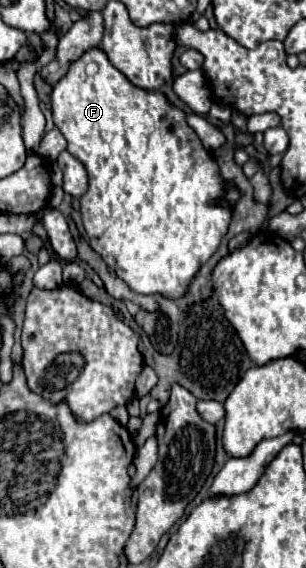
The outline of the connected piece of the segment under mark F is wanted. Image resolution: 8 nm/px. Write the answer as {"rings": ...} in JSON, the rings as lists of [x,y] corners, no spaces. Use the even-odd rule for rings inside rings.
{"rings":[[[92,47],[88,49],[80,59],[76,59],[68,73],[56,83],[52,85],[50,91],[50,105],[52,105],[52,117],[54,117],[54,125],[62,131],[62,135],[68,141],[68,151],[82,161],[82,165],[88,171],[88,191],[80,197],[80,213],[82,213],[82,223],[84,229],[90,237],[90,245],[92,249],[108,263],[108,267],[120,277],[124,279],[130,289],[134,289],[136,293],[160,293],[164,297],[180,297],[184,295],[186,285],[190,283],[190,279],[194,277],[194,273],[200,269],[200,265],[204,261],[208,261],[212,257],[212,253],[218,249],[220,241],[224,239],[228,225],[232,221],[232,207],[226,203],[224,195],[226,195],[226,179],[220,175],[220,167],[214,161],[214,157],[204,149],[202,141],[198,139],[198,135],[194,133],[194,129],[186,123],[186,113],[178,107],[174,107],[168,97],[164,93],[158,91],[146,91],[140,89],[136,85],[132,85],[106,57],[106,53],[100,47]]]}

